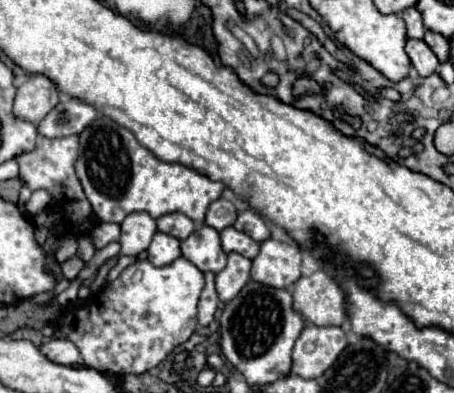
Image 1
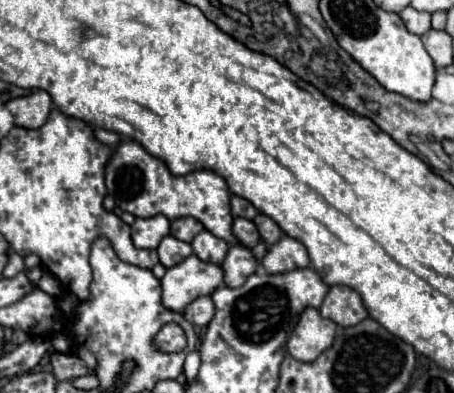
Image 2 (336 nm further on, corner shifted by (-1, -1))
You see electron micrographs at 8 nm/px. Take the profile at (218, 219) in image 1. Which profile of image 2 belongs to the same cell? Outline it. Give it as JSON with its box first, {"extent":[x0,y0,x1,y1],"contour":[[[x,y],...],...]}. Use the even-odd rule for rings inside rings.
{"extent":[232,197,256,219],"contour":[[[232,197],[232,215],[234,217],[246,217],[246,219],[254,219],[256,217],[256,207],[250,203],[250,201],[246,201],[244,197]]]}

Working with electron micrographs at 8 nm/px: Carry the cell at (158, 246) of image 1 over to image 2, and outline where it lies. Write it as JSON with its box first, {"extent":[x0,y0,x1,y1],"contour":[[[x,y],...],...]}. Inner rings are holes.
{"extent":[158,235,192,267],"contour":[[[166,235],[160,245],[158,245],[158,257],[160,257],[160,263],[164,267],[174,267],[178,265],[180,261],[184,261],[188,255],[192,255],[192,247],[190,243],[184,243],[184,241],[178,241],[176,237],[172,235]]]}

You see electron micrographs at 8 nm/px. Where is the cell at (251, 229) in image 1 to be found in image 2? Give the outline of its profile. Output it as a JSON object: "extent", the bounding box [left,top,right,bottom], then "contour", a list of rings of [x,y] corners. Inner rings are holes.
{"extent":[254,213,282,245],"contour":[[[258,213],[258,217],[254,217],[254,223],[256,223],[256,227],[258,227],[258,231],[260,231],[260,237],[262,237],[262,241],[264,241],[266,245],[274,245],[274,243],[280,239],[282,229],[280,229],[278,223],[276,223],[274,219],[270,219],[268,215]]]}

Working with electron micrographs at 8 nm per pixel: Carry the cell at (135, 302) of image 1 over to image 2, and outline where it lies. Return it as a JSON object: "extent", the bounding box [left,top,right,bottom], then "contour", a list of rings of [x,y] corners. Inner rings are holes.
{"extent":[162,255,224,313],"contour":[[[196,255],[170,267],[162,277],[162,303],[178,313],[200,295],[212,295],[224,281],[220,265],[200,261]]]}

